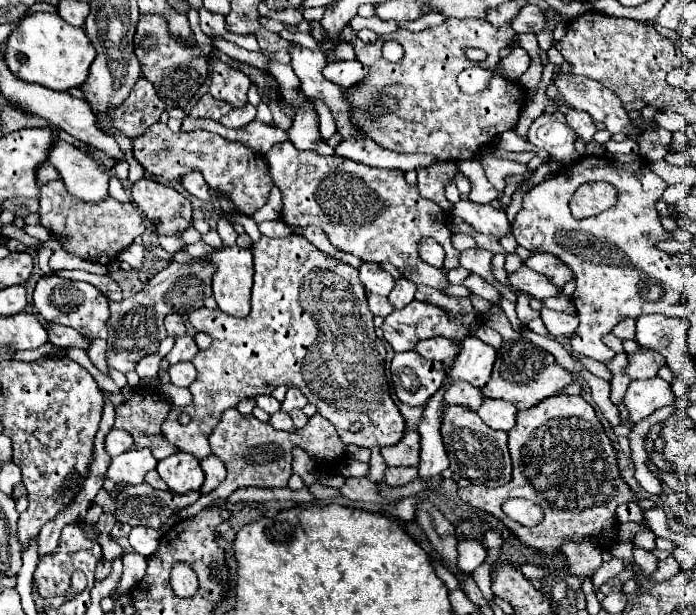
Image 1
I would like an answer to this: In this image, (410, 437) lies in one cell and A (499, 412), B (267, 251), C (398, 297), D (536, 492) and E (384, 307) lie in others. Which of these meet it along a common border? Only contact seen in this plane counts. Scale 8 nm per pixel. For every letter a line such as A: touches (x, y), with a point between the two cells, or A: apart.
A: apart
B: touches (396, 443)
C: apart
D: apart
E: apart

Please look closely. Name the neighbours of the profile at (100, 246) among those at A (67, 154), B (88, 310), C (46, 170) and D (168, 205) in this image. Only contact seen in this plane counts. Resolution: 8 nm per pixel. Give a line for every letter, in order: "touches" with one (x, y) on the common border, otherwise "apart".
A: touches (79, 196)
B: apart
C: touches (49, 180)
D: touches (135, 206)

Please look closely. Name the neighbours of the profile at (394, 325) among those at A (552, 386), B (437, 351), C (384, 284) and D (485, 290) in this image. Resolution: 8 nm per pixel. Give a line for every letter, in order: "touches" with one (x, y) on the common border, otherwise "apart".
A: touches (484, 312)
B: touches (432, 337)
C: apart
D: touches (481, 297)

